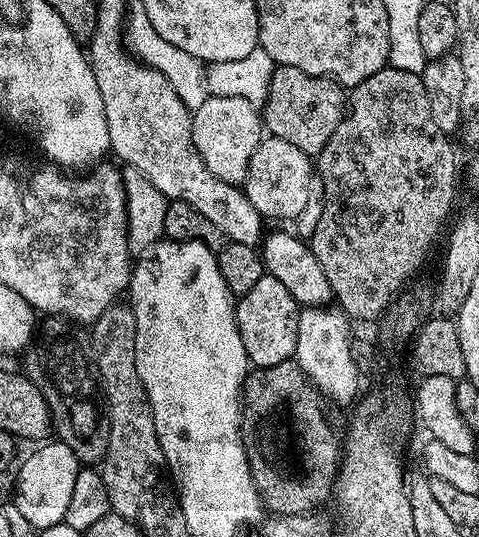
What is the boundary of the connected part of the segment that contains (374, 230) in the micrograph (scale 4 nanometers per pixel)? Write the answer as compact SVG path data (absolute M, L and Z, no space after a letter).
M390 64L383 66L381 72L373 72L369 80L361 80L349 94L349 109L344 113L341 124L329 136L329 144L317 156L317 177L323 185L323 207L321 208L321 221L317 223L317 232L309 240L313 256L317 256L317 264L321 264L325 276L329 280L329 288L337 303L338 309L348 319L356 322L371 322L390 311L393 303L400 297L399 289L422 268L439 238L444 233L443 225L451 212L451 205L455 202L455 150L451 147L452 139L437 128L433 120L433 112L429 108L429 92L425 92L425 84L420 75L405 72L401 68Z

